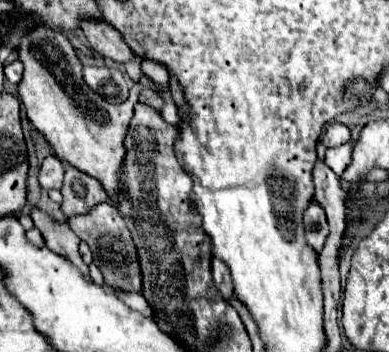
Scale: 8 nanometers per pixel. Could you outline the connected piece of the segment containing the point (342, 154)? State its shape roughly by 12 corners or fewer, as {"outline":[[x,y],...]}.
{"outline":[[347,141],[341,147],[327,149],[325,163],[335,175],[351,163],[351,151],[355,141]]}

